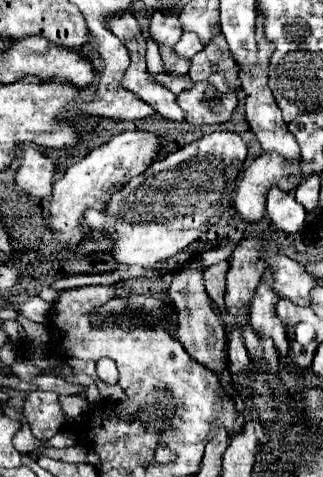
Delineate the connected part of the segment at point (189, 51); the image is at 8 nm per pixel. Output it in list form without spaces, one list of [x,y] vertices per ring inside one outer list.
[[[185,32],[181,36],[181,40],[173,46],[173,50],[175,50],[177,56],[181,56],[185,60],[191,60],[197,52],[203,50],[203,44],[199,44],[199,38],[197,36],[191,36],[191,32]]]

